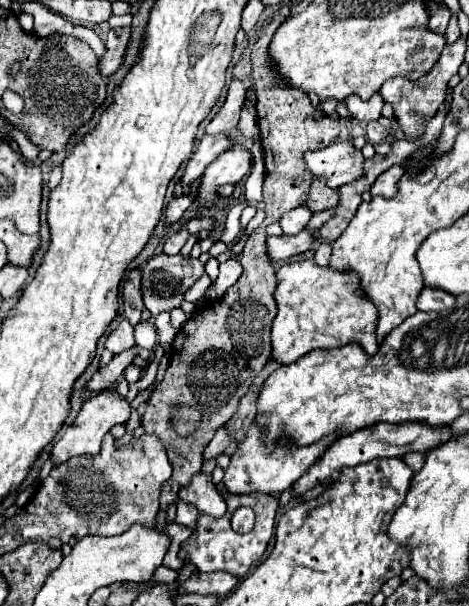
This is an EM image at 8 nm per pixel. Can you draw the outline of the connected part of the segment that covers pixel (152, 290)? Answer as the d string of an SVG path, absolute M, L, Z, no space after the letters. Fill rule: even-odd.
M155 255L147 261L147 265L141 271L141 283L143 283L143 301L145 307L151 311L153 317L157 317L161 311L171 311L173 307L179 307L183 303L183 293L201 277L205 275L205 265L199 259L193 257L181 257L181 255Z

